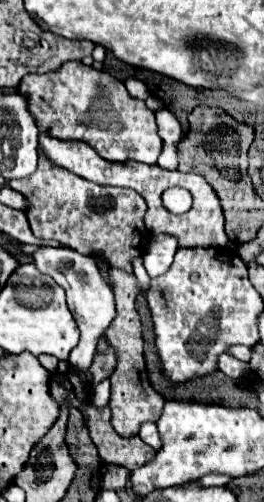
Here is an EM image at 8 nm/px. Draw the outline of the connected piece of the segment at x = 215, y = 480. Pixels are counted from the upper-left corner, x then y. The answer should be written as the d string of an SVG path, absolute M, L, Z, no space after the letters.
M209 474L209 476L203 476L201 480L199 480L199 484L203 484L203 486L225 486L225 484L229 484L233 478L231 476L219 476L219 474Z

